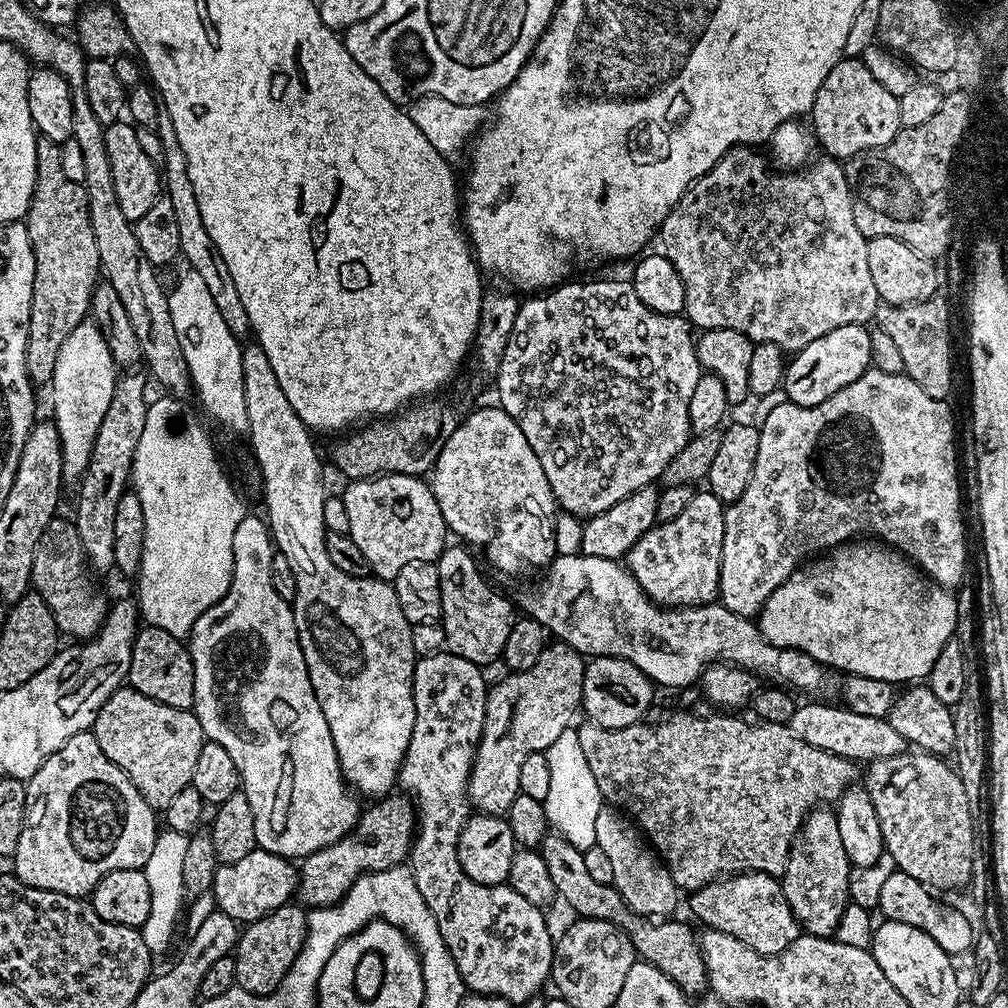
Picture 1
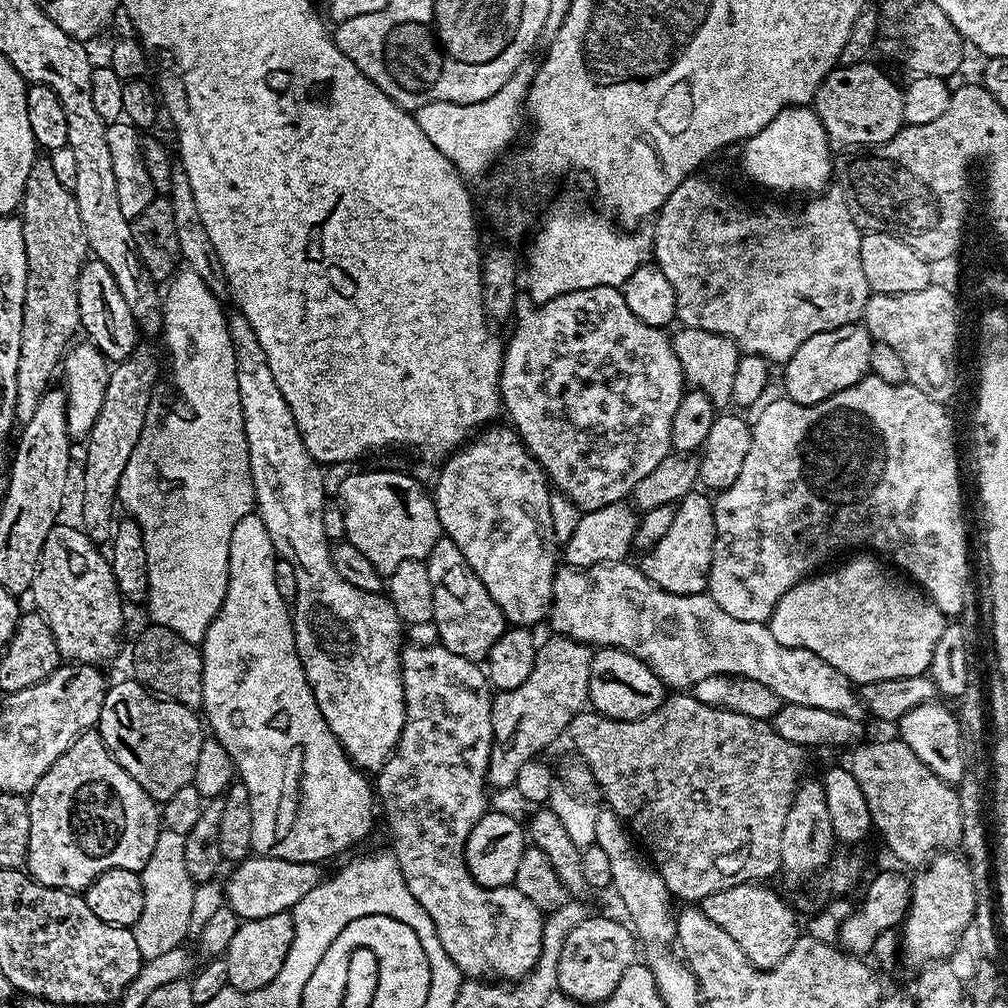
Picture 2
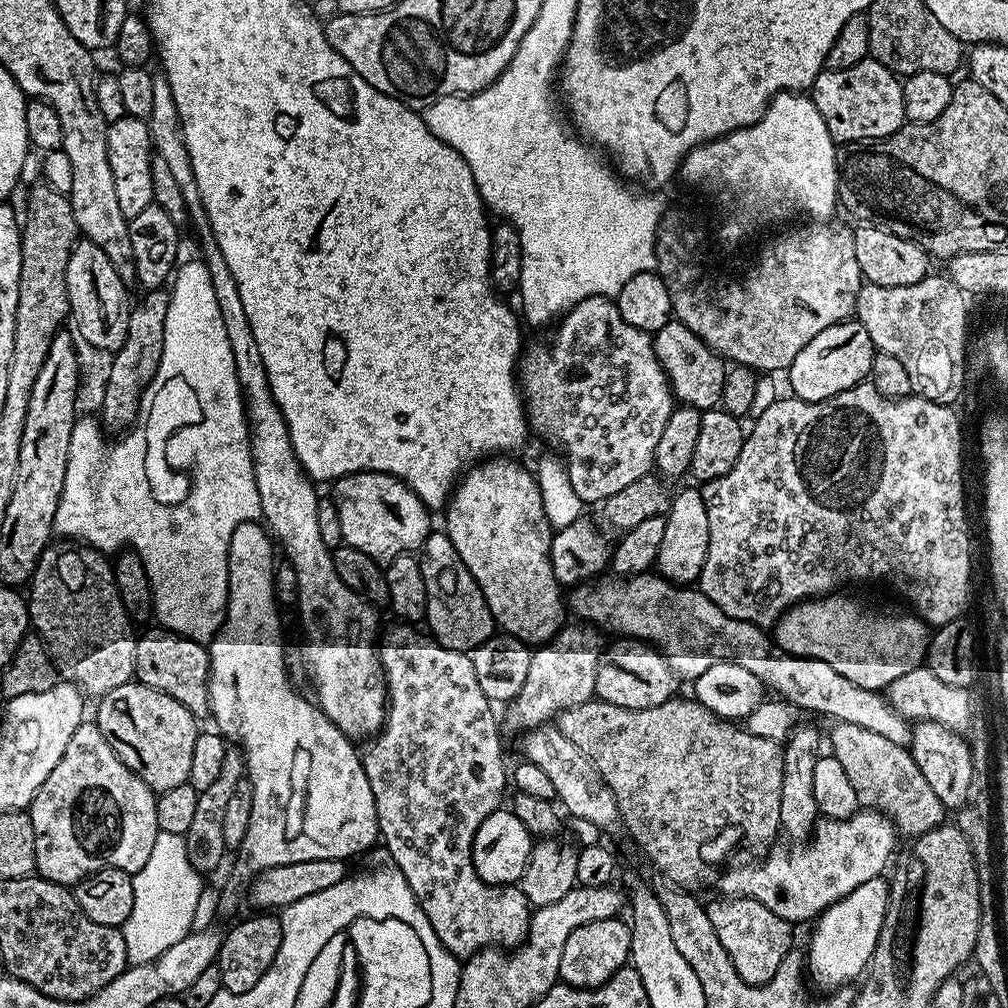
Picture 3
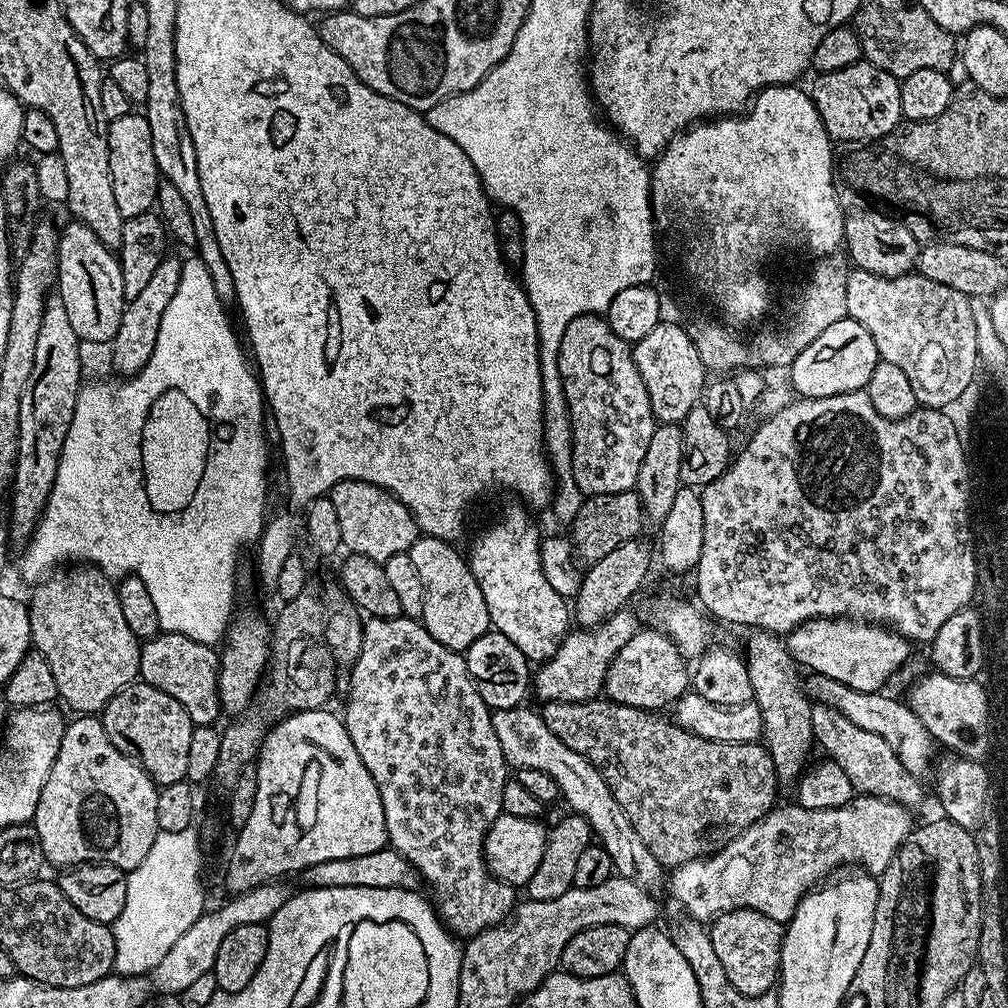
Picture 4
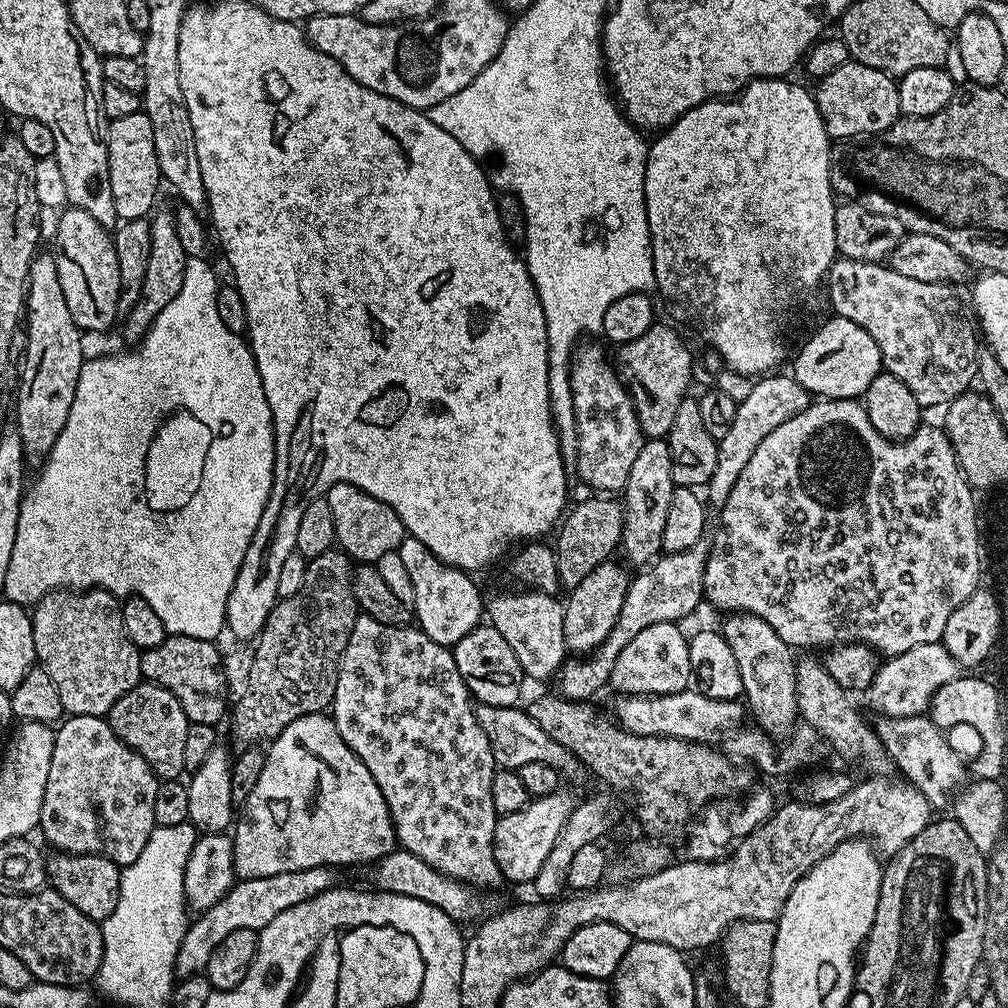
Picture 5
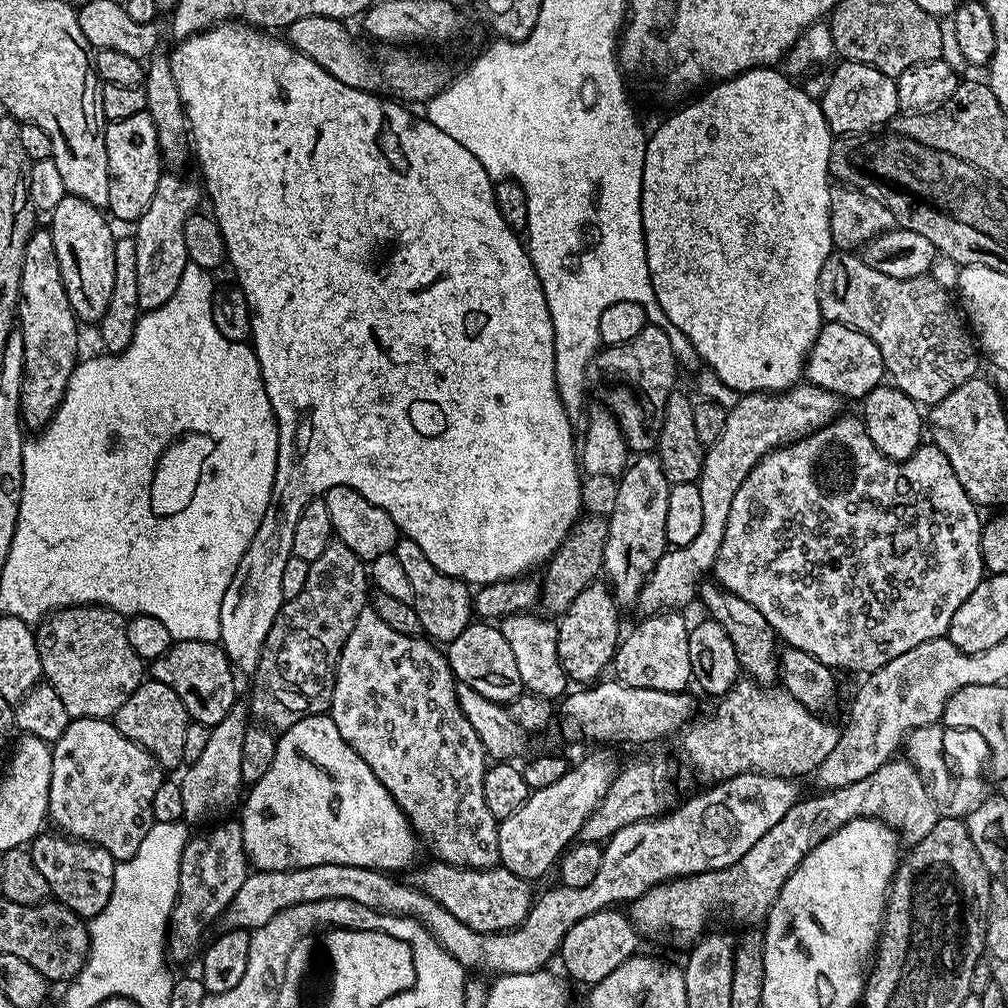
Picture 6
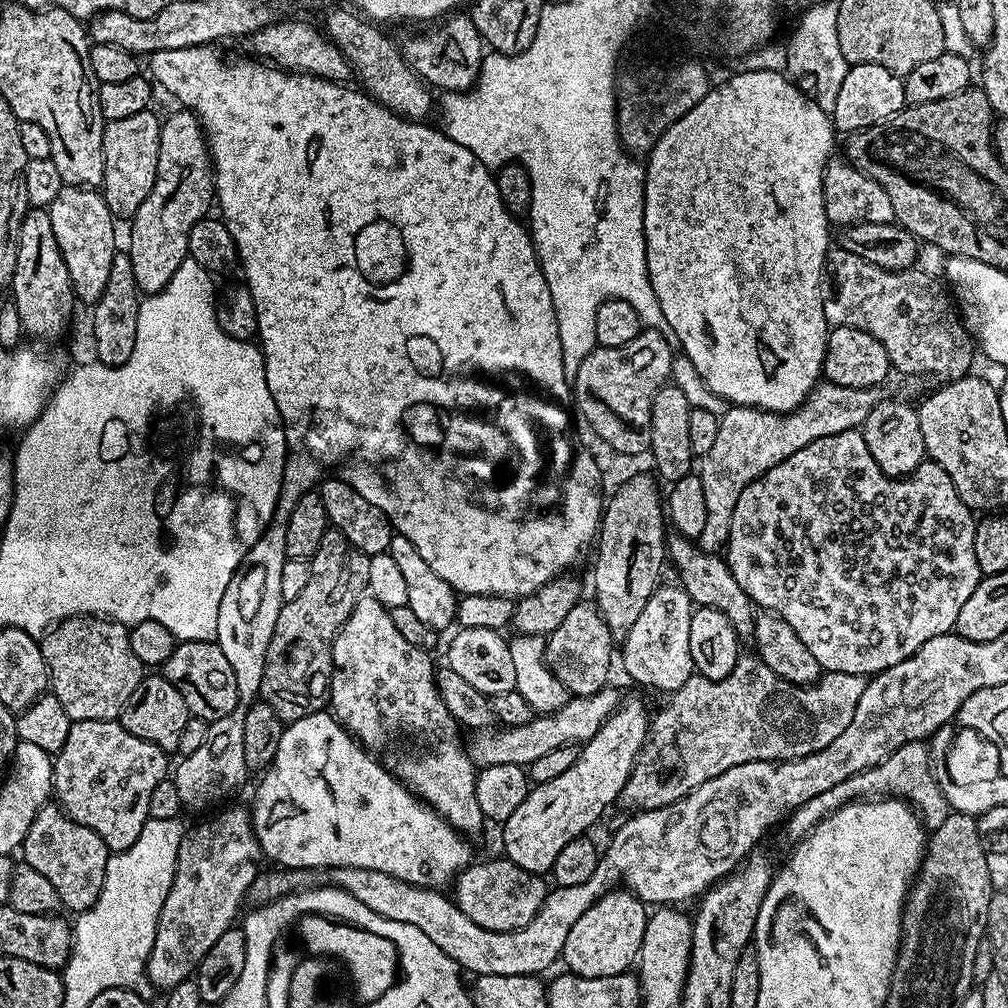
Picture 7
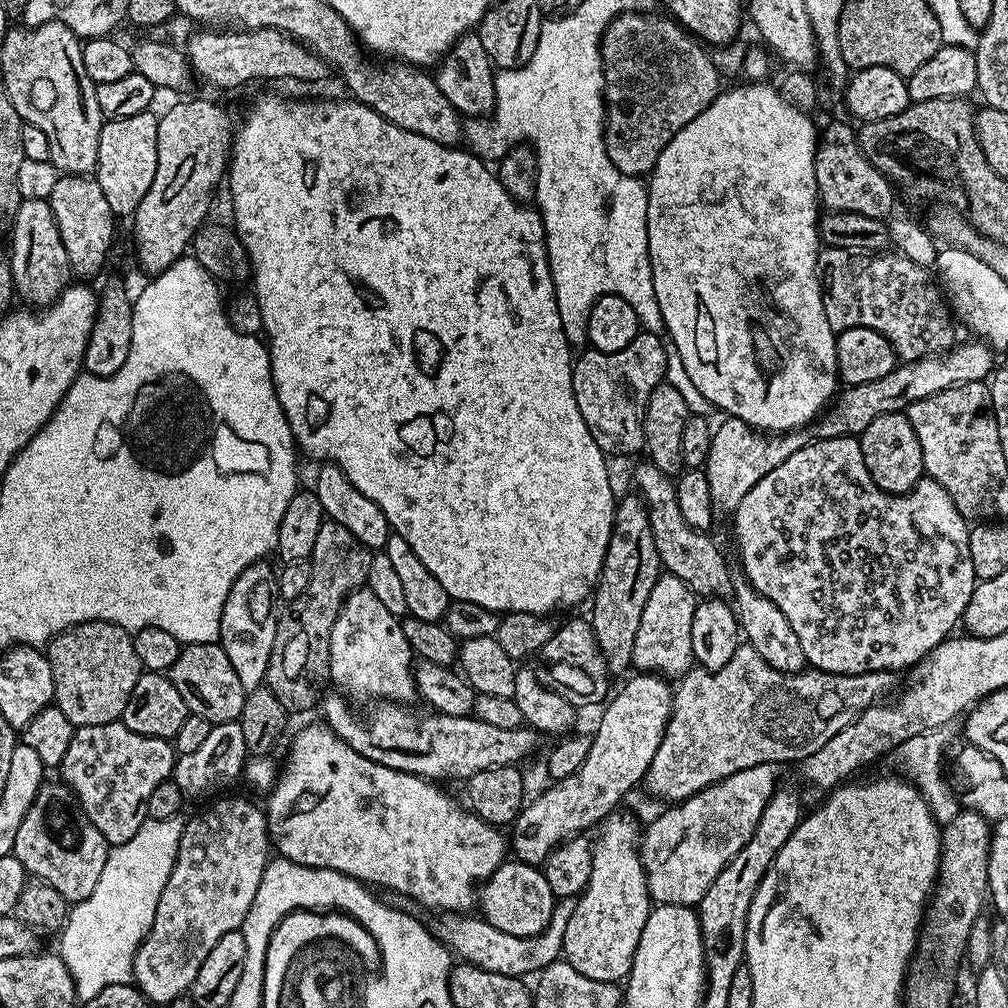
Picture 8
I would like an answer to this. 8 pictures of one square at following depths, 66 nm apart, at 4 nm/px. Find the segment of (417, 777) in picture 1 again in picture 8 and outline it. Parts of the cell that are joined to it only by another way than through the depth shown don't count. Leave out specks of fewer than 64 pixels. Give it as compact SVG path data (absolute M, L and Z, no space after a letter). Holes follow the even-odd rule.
M368 587L357 588L344 599L334 626L330 630L328 674L349 697L377 696L380 702L412 702L416 700L414 653L402 634L400 620Z

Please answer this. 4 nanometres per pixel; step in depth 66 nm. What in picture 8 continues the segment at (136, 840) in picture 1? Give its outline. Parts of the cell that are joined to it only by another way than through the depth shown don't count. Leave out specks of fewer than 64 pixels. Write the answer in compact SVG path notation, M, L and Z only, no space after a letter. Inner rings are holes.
M120 720L102 726L76 728L58 769L63 783L71 788L80 808L98 826L109 845L130 842L148 815L146 798L158 782L173 775L177 755L173 745L162 738L134 734Z

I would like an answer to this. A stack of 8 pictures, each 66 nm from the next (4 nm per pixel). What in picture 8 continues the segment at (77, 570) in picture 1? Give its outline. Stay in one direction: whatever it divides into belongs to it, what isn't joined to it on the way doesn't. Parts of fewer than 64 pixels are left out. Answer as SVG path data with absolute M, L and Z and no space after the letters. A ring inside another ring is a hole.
M91 620L85 624L75 624L48 641L46 655L54 674L55 707L66 714L73 726L102 726L123 717L130 690L134 690L142 671L137 651L134 650L133 633L110 620Z

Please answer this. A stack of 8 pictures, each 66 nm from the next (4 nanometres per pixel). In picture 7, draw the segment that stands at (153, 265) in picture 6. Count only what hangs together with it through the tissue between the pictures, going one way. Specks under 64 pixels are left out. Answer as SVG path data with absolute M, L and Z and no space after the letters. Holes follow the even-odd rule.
M179 111L163 117L154 186L150 194L146 194L146 202L142 202L142 206L138 206L138 210L130 217L132 233L128 236L126 251L130 258L130 266L134 266L137 289L144 294L161 292L174 276L174 270L178 270L178 266L182 266L182 262L189 259L187 236L199 220L209 215L208 207L213 207L214 204L214 169L212 153L208 151L207 135L200 124L200 119L193 112Z

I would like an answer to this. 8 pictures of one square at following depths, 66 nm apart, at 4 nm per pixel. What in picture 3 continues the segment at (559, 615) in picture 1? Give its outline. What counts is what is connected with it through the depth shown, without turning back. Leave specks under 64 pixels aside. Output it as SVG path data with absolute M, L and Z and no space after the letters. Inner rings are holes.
M659 574L631 575L627 578L597 579L571 589L570 608L581 616L581 621L592 626L605 624L612 632L621 632L624 638L641 641L664 654L681 681L694 682L710 666L728 661L746 666L750 674L776 691L789 704L804 712L816 712L830 716L833 721L861 726L876 734L907 747L912 740L909 721L893 710L887 699L875 689L870 689L842 676L832 664L808 656L791 656L775 652L771 637L764 634L759 624L751 624L738 618L730 618L706 594L692 586L673 584Z

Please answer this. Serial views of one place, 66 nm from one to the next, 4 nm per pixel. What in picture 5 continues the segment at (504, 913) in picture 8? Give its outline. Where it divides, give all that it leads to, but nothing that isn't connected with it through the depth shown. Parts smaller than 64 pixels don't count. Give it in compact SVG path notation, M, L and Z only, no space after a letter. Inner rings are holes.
M397 847L396 851L375 861L370 871L372 871L372 880L376 883L375 887L379 891L418 898L430 906L442 909L451 920L463 922L463 920L477 919L476 921L479 921L485 915L484 900L480 897L483 895L477 889L470 884L465 884L463 880L455 880L434 870L434 866L430 866L428 862L422 862L418 854L410 854L402 847Z

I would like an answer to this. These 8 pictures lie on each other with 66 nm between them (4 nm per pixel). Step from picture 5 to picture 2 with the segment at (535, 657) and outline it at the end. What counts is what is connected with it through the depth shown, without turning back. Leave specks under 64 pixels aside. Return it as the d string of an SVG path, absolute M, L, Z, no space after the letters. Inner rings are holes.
M488 426L483 430L477 431L471 439L461 444L455 452L449 455L447 460L439 465L440 477L436 480L434 499L438 510L438 522L440 523L441 533L447 539L452 540L454 546L458 546L458 550L462 550L462 558L466 558L470 570L474 570L474 574L478 574L478 578L482 582L482 586L486 586L490 598L494 598L494 602L498 602L505 621L509 625L518 628L531 629L535 626L534 624L540 624L543 620L545 623L549 619L552 610L552 587L554 586L554 578L558 567L558 543L554 534L554 525L550 518L550 502L554 492L550 487L548 477L544 474L544 468L536 461L535 456L528 451L528 447L520 439L519 432L511 426L505 426L505 428L496 427Z

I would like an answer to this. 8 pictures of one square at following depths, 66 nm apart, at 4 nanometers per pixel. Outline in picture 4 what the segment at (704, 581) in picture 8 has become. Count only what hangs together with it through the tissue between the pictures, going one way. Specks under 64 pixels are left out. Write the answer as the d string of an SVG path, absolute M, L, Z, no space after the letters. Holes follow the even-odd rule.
M763 630L751 633L748 645L742 648L748 665L754 703L762 714L763 743L776 767L776 778L781 785L795 785L809 763L808 751L814 748L812 739L812 709L809 697L800 693L798 665L788 653L788 645L779 635Z

